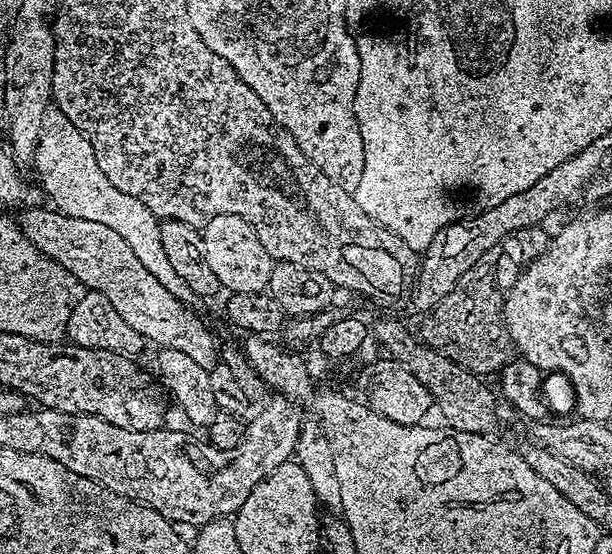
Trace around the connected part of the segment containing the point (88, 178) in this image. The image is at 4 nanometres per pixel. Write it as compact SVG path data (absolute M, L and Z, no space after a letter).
M64 121L63 134L44 133L37 151L37 163L39 162L39 176L43 180L43 190L51 197L50 205L60 214L68 214L81 220L97 220L97 224L105 224L122 236L125 244L133 248L137 260L145 264L145 268L156 278L161 280L164 288L169 288L177 301L191 304L197 296L181 276L169 264L169 256L165 256L165 248L161 244L161 232L159 231L160 219L156 218L141 200L113 188L101 172L97 164L97 156L88 140L75 125Z

